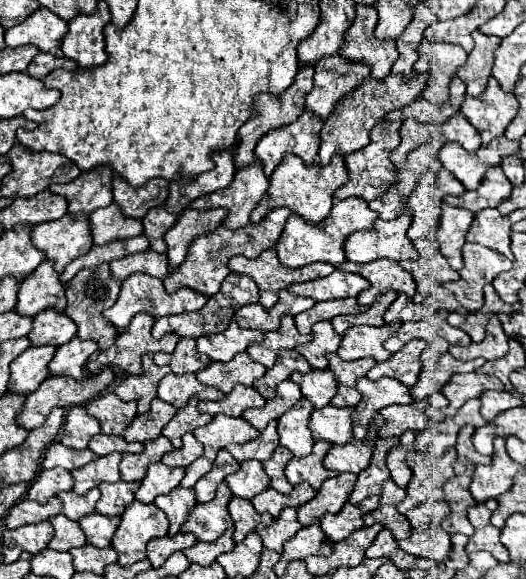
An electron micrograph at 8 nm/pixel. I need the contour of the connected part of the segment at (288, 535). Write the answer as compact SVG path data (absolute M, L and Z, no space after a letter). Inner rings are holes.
M285 508L279 518L273 520L275 524L271 526L257 526L257 534L263 540L263 546L275 552L283 552L283 544L291 540L303 526L297 520L297 510L295 508Z

